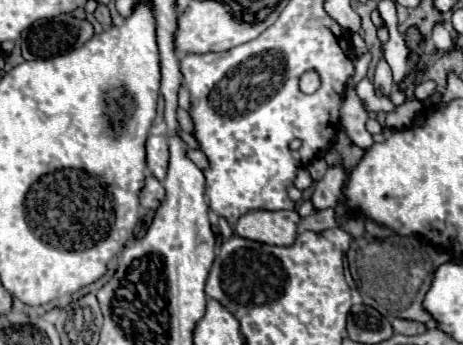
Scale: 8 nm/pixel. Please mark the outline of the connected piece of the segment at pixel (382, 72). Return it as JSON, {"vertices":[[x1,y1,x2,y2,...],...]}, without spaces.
{"vertices":[[382,60,376,66,376,74,374,74,374,90,382,92,384,96,390,96,392,92,392,72,388,68,388,64]]}

